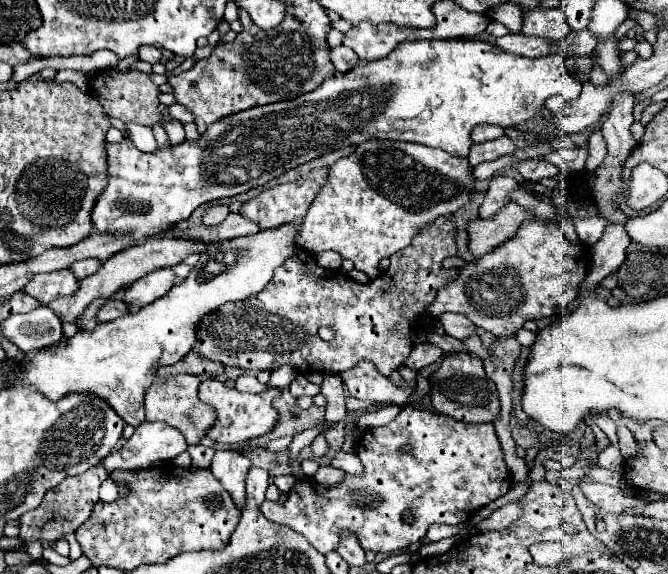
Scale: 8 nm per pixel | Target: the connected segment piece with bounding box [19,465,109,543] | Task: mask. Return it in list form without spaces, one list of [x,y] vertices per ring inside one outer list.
[[[95,465],[81,475],[65,479],[61,485],[57,485],[53,491],[45,495],[45,499],[41,501],[37,509],[27,511],[19,517],[19,539],[23,543],[27,541],[43,543],[43,541],[55,541],[69,533],[75,533],[81,527],[81,523],[89,519],[93,505],[99,499],[99,487],[107,477],[109,477],[107,469],[103,465]]]

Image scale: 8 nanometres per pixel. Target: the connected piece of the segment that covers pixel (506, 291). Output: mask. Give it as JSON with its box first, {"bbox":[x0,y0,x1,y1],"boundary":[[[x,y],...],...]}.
{"bbox":[429,219,589,337],"boundary":[[[537,219],[523,223],[509,243],[471,261],[461,269],[457,281],[441,287],[429,311],[433,317],[449,311],[461,313],[495,337],[515,337],[525,321],[557,315],[577,299],[579,285],[589,271],[589,263],[581,263],[581,259],[581,249],[571,247],[555,223]]]}

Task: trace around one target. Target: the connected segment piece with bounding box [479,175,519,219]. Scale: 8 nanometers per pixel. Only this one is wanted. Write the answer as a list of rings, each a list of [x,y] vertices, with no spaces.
[[[497,175],[491,179],[487,195],[479,207],[479,217],[481,219],[489,219],[493,217],[503,205],[509,203],[509,195],[519,189],[519,183],[513,177],[507,175]]]

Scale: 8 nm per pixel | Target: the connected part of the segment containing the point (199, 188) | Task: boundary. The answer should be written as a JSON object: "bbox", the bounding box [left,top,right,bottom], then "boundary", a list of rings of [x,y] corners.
{"bbox":[93,39,581,239],"boundary":[[[453,39],[453,41],[403,41],[397,45],[397,49],[393,49],[387,57],[383,59],[375,59],[375,61],[367,61],[367,63],[359,63],[355,65],[351,71],[343,73],[343,75],[333,75],[329,79],[325,79],[315,91],[309,91],[305,95],[299,95],[297,99],[291,101],[279,101],[273,105],[261,105],[261,107],[253,107],[249,111],[241,111],[237,115],[229,115],[217,123],[213,123],[213,127],[209,127],[209,131],[205,135],[199,137],[197,143],[185,141],[181,145],[169,145],[163,149],[157,149],[155,153],[143,153],[139,151],[133,143],[129,141],[121,141],[121,143],[107,143],[107,163],[109,163],[109,183],[105,187],[105,191],[101,193],[101,197],[97,199],[95,207],[93,207],[93,225],[95,231],[113,231],[115,235],[121,235],[121,231],[133,231],[133,235],[137,235],[137,239],[145,239],[145,237],[153,237],[153,235],[161,235],[165,233],[165,227],[171,227],[183,219],[189,219],[189,215],[203,203],[209,203],[213,199],[223,199],[223,197],[235,197],[239,193],[247,193],[253,187],[261,187],[265,183],[269,183],[271,179],[287,173],[289,169],[307,163],[315,157],[321,157],[329,151],[337,151],[337,149],[347,149],[351,145],[361,145],[367,139],[395,139],[395,141],[409,141],[409,143],[421,143],[427,147],[439,147],[451,155],[459,155],[465,157],[469,153],[469,147],[473,145],[471,141],[471,131],[477,125],[489,123],[489,125],[499,125],[499,127],[511,127],[511,125],[519,125],[523,121],[533,119],[537,113],[543,111],[545,101],[553,95],[565,95],[567,101],[577,99],[581,93],[581,81],[577,81],[565,67],[565,59],[561,55],[547,55],[547,57],[521,57],[521,55],[513,55],[507,53],[503,49],[499,49],[495,43],[487,43],[487,41],[475,41],[475,39]]]}

